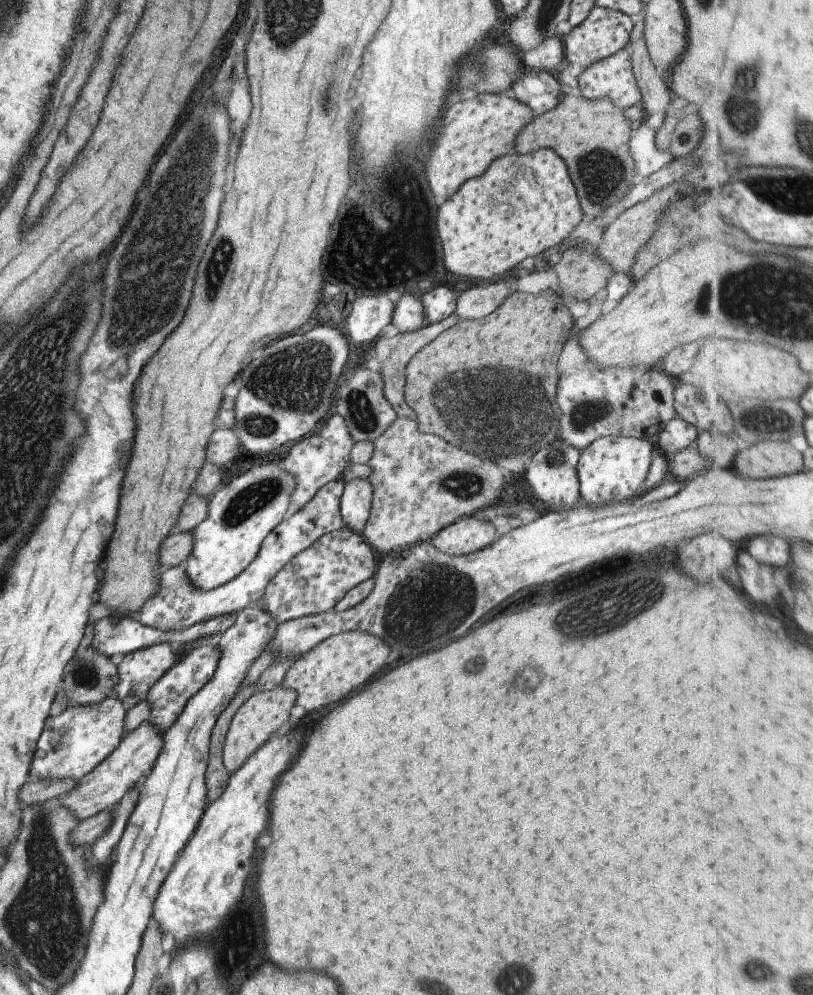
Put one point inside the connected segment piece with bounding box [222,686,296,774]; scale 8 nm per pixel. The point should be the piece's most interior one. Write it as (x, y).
(258, 717)

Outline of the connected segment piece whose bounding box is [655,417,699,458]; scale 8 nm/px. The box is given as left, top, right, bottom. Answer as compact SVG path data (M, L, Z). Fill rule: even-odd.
M678 417L673 418L659 432L655 446L669 458L693 443L696 440L698 431L698 428L689 426L687 422Z

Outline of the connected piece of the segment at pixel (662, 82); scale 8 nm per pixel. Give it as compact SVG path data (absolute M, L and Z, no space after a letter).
M643 16L632 24L629 33L627 49L631 58L631 70L635 82L641 94L640 101L643 103L644 119L651 116L664 116L665 106L670 104L666 78L662 73L655 70L654 64L647 54L647 48L643 40Z

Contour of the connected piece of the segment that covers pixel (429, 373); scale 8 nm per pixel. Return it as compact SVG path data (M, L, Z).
M514 291L509 298L503 300L503 304L497 310L492 310L485 318L458 320L420 348L404 368L404 399L416 414L417 430L437 435L451 446L459 446L467 452L489 452L489 460L501 466L502 470L503 458L515 458L515 454L521 454L528 461L534 450L554 441L558 436L561 416L555 400L558 378L555 364L561 348L572 333L572 318L567 308L568 303L560 295Z

